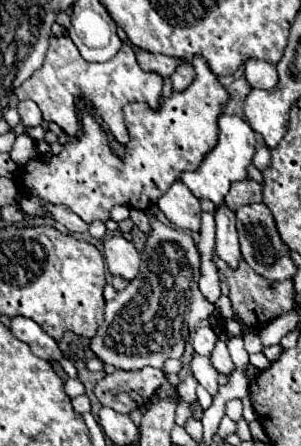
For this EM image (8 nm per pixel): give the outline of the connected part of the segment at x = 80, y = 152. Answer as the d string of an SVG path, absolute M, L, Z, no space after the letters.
M195 56L193 66L197 76L183 92L173 92L170 79L163 79L165 100L159 112L153 112L139 102L125 108L125 122L131 134L125 158L113 154L109 138L97 118L91 112L83 112L83 132L77 136L77 142L65 144L61 154L53 156L49 162L35 158L19 168L17 178L23 182L25 192L37 194L51 204L69 206L87 224L93 220L109 220L109 212L117 204L139 210L155 206L157 198L179 180L181 172L197 168L205 158L205 152L217 144L217 118L223 112L223 104L229 100L227 88L211 72L203 56Z

